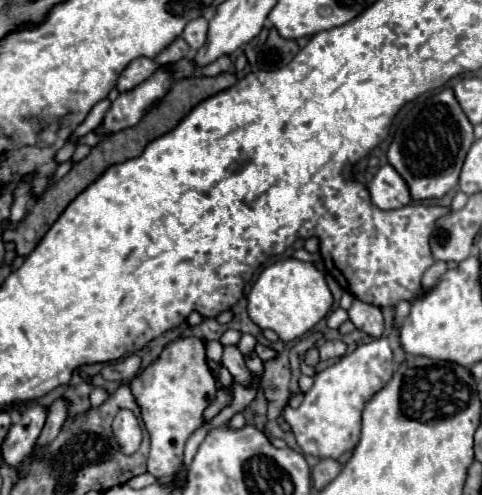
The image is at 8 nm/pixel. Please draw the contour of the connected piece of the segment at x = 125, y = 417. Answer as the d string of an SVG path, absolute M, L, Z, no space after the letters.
M117 414L113 422L113 432L125 454L137 452L141 444L141 428L135 414Z

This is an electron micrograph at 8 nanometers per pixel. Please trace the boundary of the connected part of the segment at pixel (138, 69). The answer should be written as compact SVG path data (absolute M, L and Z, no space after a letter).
M137 58L137 60L133 60L125 68L125 72L121 72L121 76L117 80L117 90L119 92L133 90L141 82L145 82L149 76L153 76L155 70L157 70L157 64L151 58Z

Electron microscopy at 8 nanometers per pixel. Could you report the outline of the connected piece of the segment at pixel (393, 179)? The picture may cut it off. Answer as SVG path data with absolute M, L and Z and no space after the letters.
M391 164L381 166L379 172L373 176L369 184L369 194L371 202L381 210L395 210L411 204L409 188Z

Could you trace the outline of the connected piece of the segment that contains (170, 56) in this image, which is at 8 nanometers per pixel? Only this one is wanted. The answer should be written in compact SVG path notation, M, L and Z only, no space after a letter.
M177 38L173 44L169 44L169 46L157 56L157 64L159 64L159 66L173 64L173 62L177 62L177 60L189 56L189 52L191 52L189 44L185 44L183 38Z

